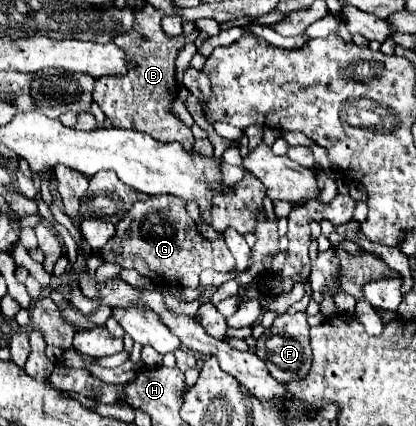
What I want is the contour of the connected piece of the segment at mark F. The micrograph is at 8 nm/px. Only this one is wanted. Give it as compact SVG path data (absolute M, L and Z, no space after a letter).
M298 312L294 316L282 314L276 316L274 324L264 330L264 334L256 340L256 354L260 360L266 362L270 374L286 384L292 380L302 380L312 364L312 350L310 350L310 326L306 322L306 314Z

